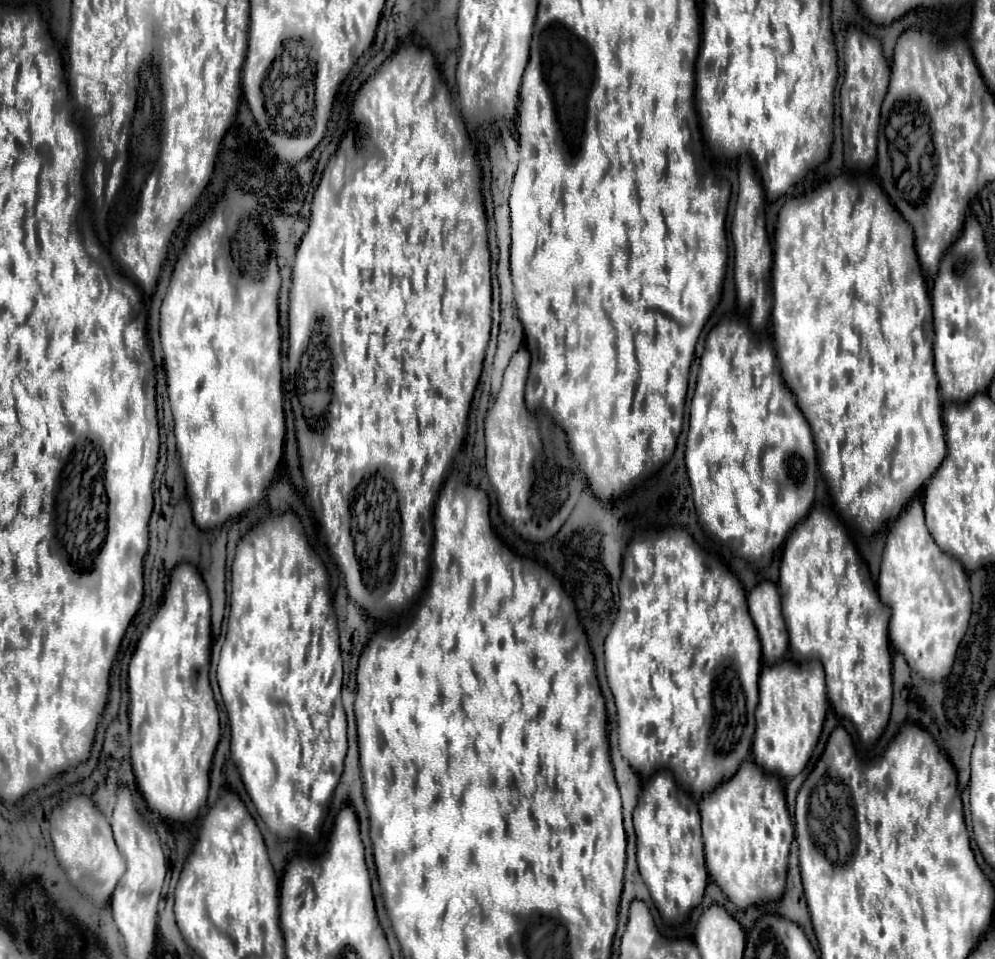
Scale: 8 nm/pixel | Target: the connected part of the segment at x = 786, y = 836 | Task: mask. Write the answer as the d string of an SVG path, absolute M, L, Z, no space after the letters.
M745 761L721 789L699 801L709 875L741 911L759 903L779 901L785 889L793 825L781 783L777 777L767 777L751 761Z

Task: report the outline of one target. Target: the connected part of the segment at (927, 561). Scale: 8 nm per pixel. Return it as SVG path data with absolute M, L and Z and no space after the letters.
M913 501L905 513L889 525L885 551L881 559L881 573L877 591L881 601L891 609L889 617L889 641L897 653L901 653L907 661L907 665L925 681L943 681L953 669L957 649L961 645L961 639L967 631L969 619L971 619L971 591L965 569L953 561L953 557L945 557L941 549L937 549L933 537L929 535L925 527L923 517L923 505L921 501Z

